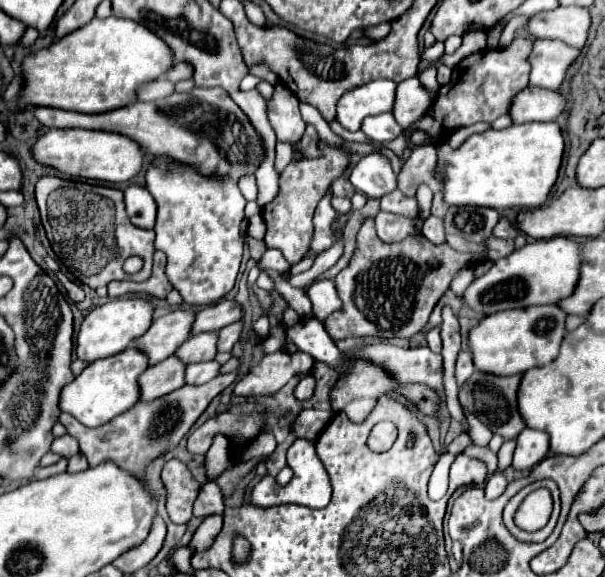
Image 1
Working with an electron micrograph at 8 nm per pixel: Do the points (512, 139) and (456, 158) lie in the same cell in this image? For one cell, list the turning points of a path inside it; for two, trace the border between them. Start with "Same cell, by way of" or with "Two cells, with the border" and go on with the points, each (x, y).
Same cell, by way of (482, 161)

